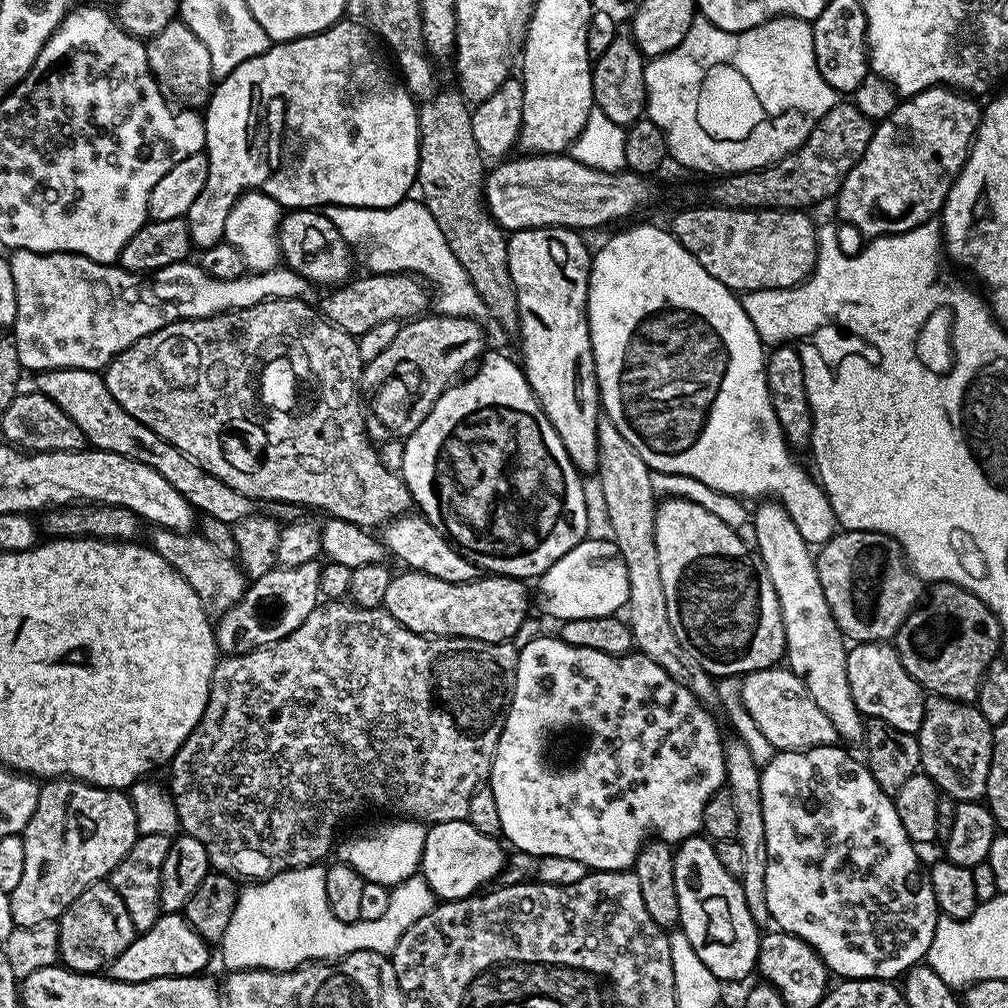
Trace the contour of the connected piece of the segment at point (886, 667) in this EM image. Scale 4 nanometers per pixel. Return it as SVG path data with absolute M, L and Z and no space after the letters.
M853 643L848 648L846 678L850 678L850 694L861 716L882 718L882 722L890 722L890 726L898 726L898 730L919 733L926 693L917 680L906 674L906 666L902 666L900 655L891 643Z

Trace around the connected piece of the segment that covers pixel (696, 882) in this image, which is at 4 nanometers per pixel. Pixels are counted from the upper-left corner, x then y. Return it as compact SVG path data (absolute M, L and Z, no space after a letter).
M697 834L689 840L680 841L674 852L674 886L678 890L679 927L686 934L690 946L694 946L694 954L702 958L710 974L714 974L721 982L727 982L727 980L744 980L751 972L755 973L761 929L754 922L754 918L750 918L750 906L746 906L746 898L739 879L731 876L726 866L718 862L715 843L709 837Z

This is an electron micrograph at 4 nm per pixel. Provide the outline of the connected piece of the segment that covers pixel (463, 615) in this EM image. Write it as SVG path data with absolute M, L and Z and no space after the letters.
M411 570L393 575L382 607L406 630L423 636L461 636L482 642L511 641L528 616L528 587L512 576L485 575L468 584L442 582L430 574Z

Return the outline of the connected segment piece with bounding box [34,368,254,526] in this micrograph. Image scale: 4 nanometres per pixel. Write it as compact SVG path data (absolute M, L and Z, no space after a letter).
M54 368L45 370L35 377L35 391L48 396L58 405L82 430L85 441L93 448L101 448L114 454L122 454L134 462L142 462L150 466L150 470L158 470L186 502L192 504L197 513L218 518L218 522L226 522L229 526L236 524L240 519L250 516L254 512L254 501L246 494L238 494L226 482L214 478L202 466L198 466L178 446L166 442L154 430L142 426L138 418L126 414L118 402L104 385L104 377L99 371L90 368Z

